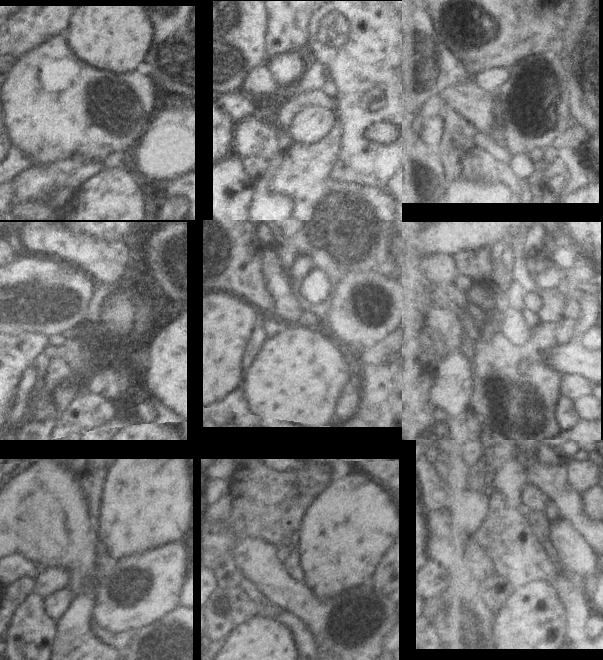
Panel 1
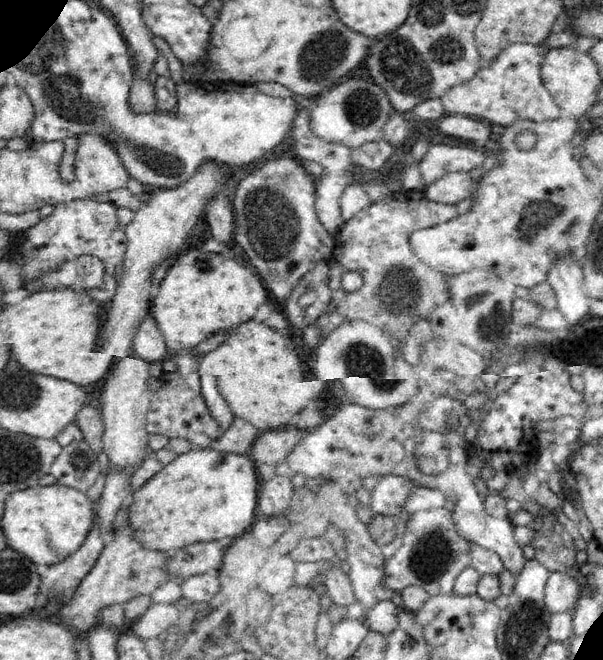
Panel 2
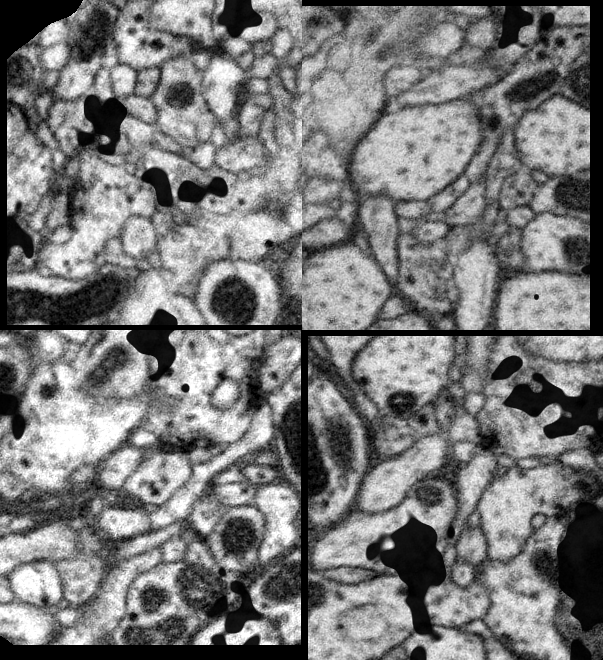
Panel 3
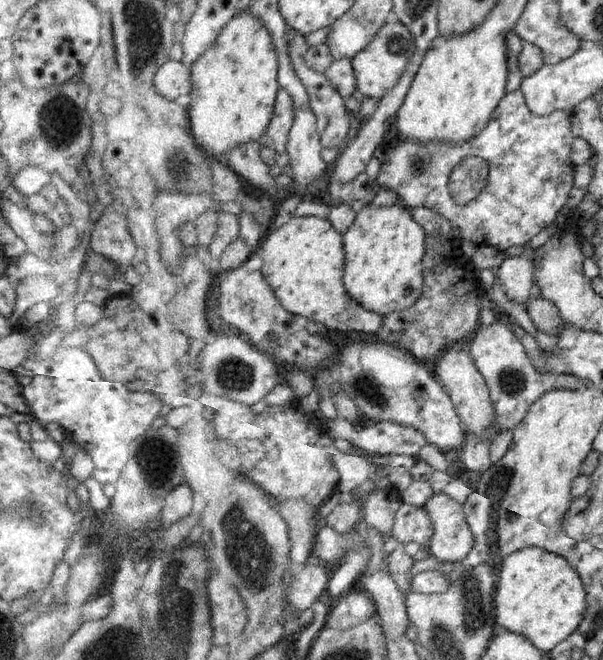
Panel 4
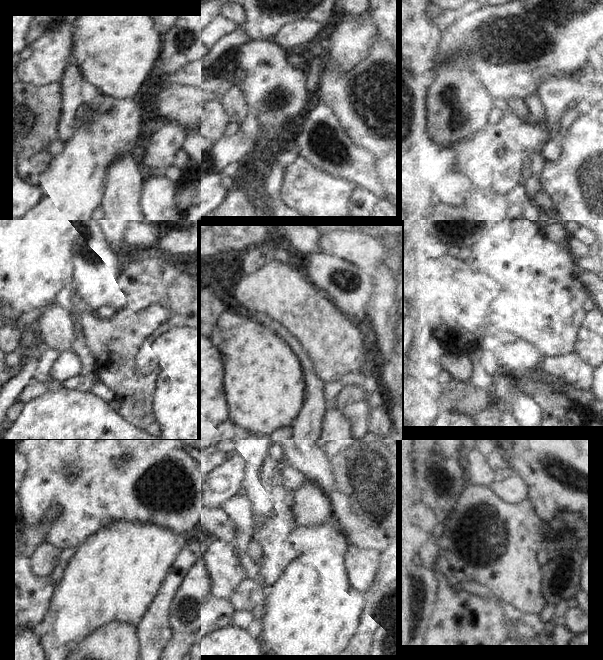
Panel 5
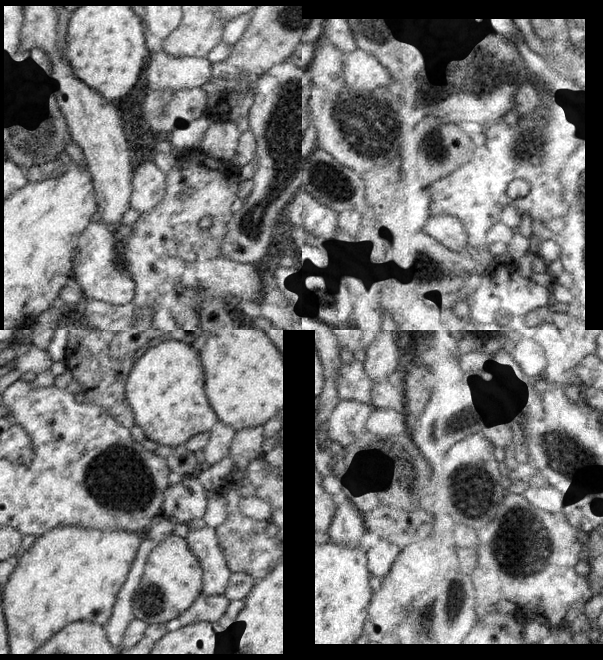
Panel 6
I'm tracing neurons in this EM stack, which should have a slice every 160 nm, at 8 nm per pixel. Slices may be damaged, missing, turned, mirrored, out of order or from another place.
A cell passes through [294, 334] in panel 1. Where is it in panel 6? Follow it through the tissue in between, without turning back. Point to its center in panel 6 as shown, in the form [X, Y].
[246, 381]

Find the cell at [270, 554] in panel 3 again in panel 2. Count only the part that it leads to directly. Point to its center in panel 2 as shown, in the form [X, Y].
[335, 159]

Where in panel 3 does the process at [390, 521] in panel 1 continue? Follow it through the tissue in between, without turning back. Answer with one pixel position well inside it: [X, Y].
[415, 153]

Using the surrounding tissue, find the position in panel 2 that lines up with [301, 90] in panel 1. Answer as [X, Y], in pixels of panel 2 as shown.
[457, 156]

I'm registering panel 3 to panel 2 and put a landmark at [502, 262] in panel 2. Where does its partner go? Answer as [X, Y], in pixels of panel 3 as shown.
[91, 388]

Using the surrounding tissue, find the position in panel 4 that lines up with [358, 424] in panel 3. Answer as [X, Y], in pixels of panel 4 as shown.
[390, 344]

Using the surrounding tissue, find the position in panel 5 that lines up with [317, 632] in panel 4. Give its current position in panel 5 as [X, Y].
[328, 21]

